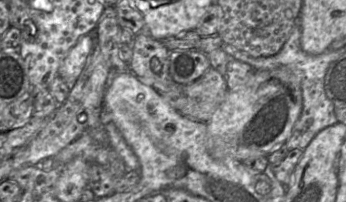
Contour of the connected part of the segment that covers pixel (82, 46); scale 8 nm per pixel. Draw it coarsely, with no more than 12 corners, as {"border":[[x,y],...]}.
{"border":[[94,33],[83,36],[63,60],[58,75],[72,88],[95,48]]}

